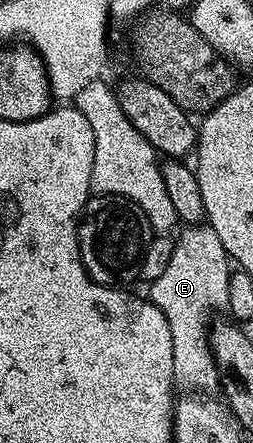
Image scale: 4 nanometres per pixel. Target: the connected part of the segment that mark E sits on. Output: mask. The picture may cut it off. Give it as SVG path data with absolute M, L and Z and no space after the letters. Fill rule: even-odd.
M208 224L187 225L182 235L177 235L174 243L174 251L172 252L172 260L168 260L168 268L164 268L164 272L160 272L160 276L156 276L154 282L149 283L148 297L151 302L156 304L156 308L160 308L160 312L164 312L164 316L168 320L168 329L172 331L172 368L174 369L174 380L179 387L185 388L190 392L214 392L219 389L220 383L218 380L218 369L214 363L214 357L210 351L210 332L209 329L212 325L212 319L215 317L214 310L220 312L226 310L226 301L228 300L228 280L232 273L232 259L226 253L224 244L220 244L220 236L216 236L216 232Z

